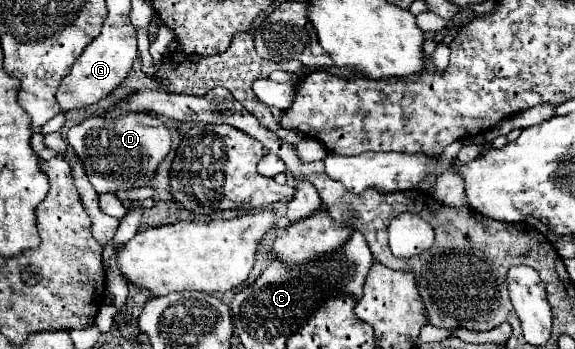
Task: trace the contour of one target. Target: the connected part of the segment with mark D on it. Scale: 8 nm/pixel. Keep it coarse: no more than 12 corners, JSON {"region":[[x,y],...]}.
{"region":[[156,116],[88,118],[66,140],[96,192],[148,186],[172,144]]}

